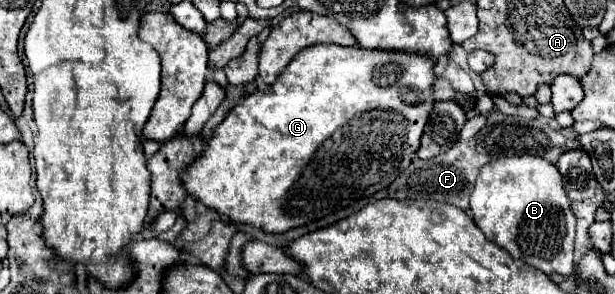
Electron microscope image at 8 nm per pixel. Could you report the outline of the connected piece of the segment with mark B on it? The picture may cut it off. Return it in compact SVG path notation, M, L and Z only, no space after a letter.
M522 155L522 157L502 157L498 161L490 161L478 173L474 191L470 195L470 209L474 223L482 229L488 241L504 247L514 259L522 259L528 265L550 273L560 273L564 277L574 273L574 225L576 217L570 207L570 199L564 191L562 175L554 163L536 157L536 155Z

